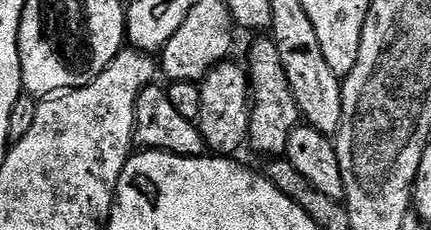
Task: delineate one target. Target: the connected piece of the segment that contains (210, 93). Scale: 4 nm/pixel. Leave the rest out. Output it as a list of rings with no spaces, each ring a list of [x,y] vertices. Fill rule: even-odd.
[[[233,61],[216,66],[215,73],[206,76],[199,84],[200,89],[200,132],[204,146],[213,156],[232,157],[240,146],[248,143],[248,130],[252,124],[252,105],[249,102],[250,88],[246,82],[246,71]]]

